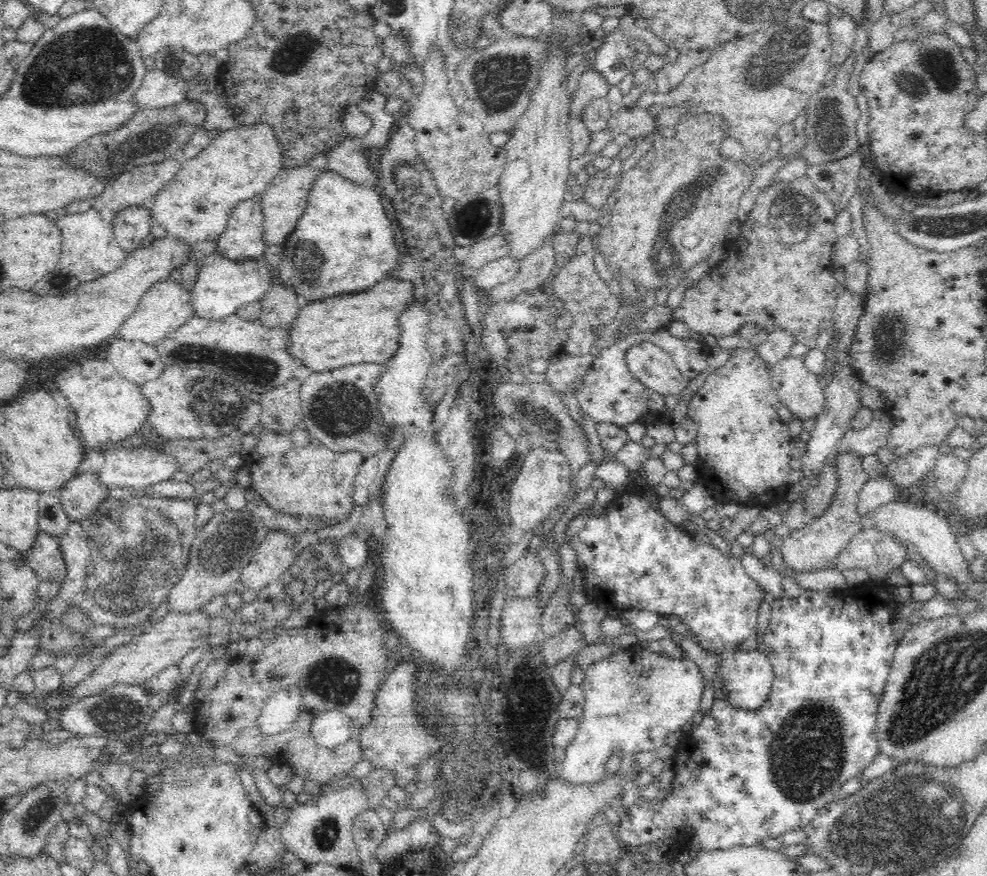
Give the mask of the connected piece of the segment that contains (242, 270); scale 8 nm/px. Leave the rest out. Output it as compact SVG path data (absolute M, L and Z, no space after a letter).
M216 241L190 245L191 261L200 268L194 287L190 291L191 303L194 314L208 320L222 320L249 302L260 301L272 286L275 271L264 256L233 261L222 256L216 248Z

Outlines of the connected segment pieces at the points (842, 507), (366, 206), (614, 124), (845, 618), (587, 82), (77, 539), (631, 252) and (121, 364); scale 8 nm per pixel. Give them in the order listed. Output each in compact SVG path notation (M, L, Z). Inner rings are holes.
M840 453L833 464L837 468L839 481L832 504L821 517L807 521L804 528L793 530L788 537L777 543L777 549L784 557L786 572L790 570L796 574L834 569L844 547L864 528L865 523L862 523L857 511L858 494L869 480L862 468L862 457L854 453Z
M326 170L324 174L320 174L320 176L314 180L312 192L309 194L308 207L296 223L294 232L292 232L284 242L284 254L282 261L278 265L278 278L280 278L280 282L286 287L292 288L299 296L305 298L307 302L312 302L312 300L322 300L322 298L328 298L328 296L344 294L344 292L360 292L386 279L386 276L388 276L394 268L398 268L398 264L400 264L400 251L398 251L398 247L396 247L398 234L397 230L392 229L392 222L386 215L387 205L382 193L377 188L363 187L354 184L351 180L340 176L336 171Z
M638 107L630 110L622 108L617 113L612 113L607 125L608 128L604 132L611 130L611 132L615 133L615 136L625 134L635 138L659 132L657 131L655 118L650 116L646 109Z
M866 582L857 588L846 588L846 590L834 596L834 594L822 593L814 590L804 590L798 598L785 597L784 599L774 599L771 603L772 617L763 636L762 653L766 654L774 669L774 680L768 700L764 705L754 710L736 708L724 697L719 678L715 678L715 701L712 707L703 715L703 719L697 728L691 730L690 738L682 750L682 746L674 754L672 763L674 776L669 786L668 795L659 800L644 799L639 797L631 805L616 827L617 839L627 850L634 850L640 844L652 842L662 842L670 837L672 842L667 850L667 854L676 857L680 851L691 850L730 850L737 846L760 845L760 841L767 838L778 839L782 834L803 828L810 824L819 815L820 809L829 804L837 796L837 791L847 780L854 778L870 764L879 753L879 740L877 735L876 710L878 702L884 696L888 675L894 660L897 649L896 637L893 634L891 625L896 621L898 609L901 604L896 602L891 588L887 588L883 583Z
M592 64L586 69L572 98L571 112L578 118L582 117L592 100L606 98L610 90L610 85L606 83L604 76L600 75L598 71L594 71Z
M135 492L125 499L105 501L92 516L70 522L68 530L58 536L67 567L67 580L60 586L57 597L47 605L48 619L60 621L69 608L77 606L95 625L116 629L147 625L147 619L166 602L169 591L186 573L197 532L196 506L196 501Z
M722 116L687 117L675 129L673 138L654 140L650 151L627 172L614 176L596 171L581 195L581 200L592 208L602 208L612 194L616 198L609 225L601 227L593 243L603 253L617 282L620 273L646 288L676 288L688 270L706 260L716 245L727 243L728 226L737 220L739 201L755 176L743 161L720 155L720 144L731 137ZM686 222L700 226L682 226ZM688 234L700 238L692 248L684 246Z
M116 340L107 351L106 360L112 362L122 378L144 384L156 380L166 368L156 350L155 346L148 346L144 342Z

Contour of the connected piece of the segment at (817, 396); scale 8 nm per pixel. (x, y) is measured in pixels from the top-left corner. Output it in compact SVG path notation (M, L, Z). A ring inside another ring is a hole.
M785 357L771 364L770 379L780 400L801 421L816 419L825 402L825 387L800 358Z

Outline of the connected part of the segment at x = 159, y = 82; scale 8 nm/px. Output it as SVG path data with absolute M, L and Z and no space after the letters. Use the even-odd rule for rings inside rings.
M154 68L147 72L134 101L139 109L165 108L185 102L190 98L189 93L188 81L178 80Z

